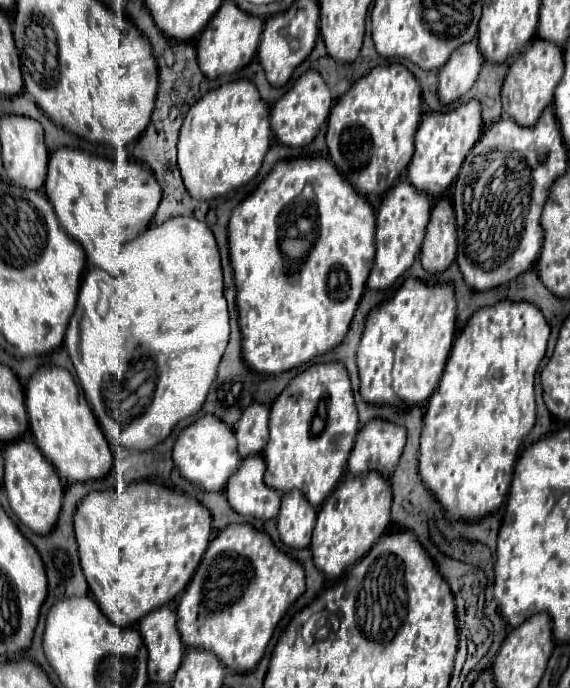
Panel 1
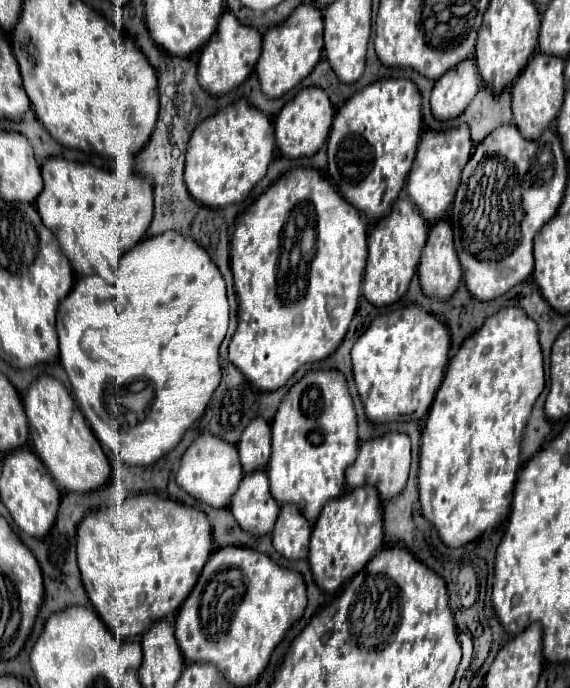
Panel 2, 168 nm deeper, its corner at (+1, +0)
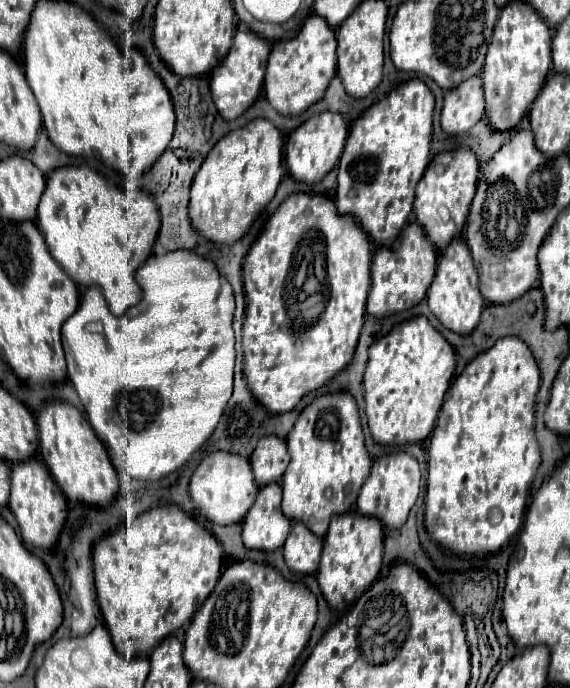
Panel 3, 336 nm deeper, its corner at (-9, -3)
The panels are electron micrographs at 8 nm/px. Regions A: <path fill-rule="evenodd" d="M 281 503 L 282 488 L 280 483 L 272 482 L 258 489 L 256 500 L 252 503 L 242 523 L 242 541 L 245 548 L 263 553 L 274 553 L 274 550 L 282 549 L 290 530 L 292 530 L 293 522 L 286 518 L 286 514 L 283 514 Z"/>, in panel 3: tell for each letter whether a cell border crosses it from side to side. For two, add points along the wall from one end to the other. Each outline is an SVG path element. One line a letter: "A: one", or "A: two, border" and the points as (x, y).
A: one

